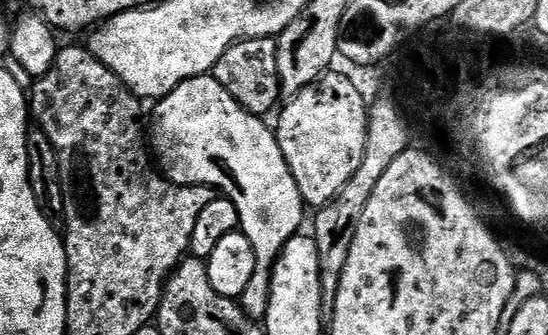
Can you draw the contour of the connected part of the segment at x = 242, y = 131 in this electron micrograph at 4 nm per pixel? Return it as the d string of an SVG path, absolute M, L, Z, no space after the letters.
M211 75L191 77L189 81L174 87L174 91L159 98L155 105L152 129L150 125L150 149L159 172L174 185L210 185L234 203L240 220L239 232L244 233L250 241L256 260L254 277L250 279L238 304L249 318L264 318L268 310L272 267L282 247L290 238L301 232L300 224L303 223L306 212L304 200L298 191L298 183L294 183L294 175L290 175L290 167L278 147L275 132L269 126L267 129L257 114L245 111L232 98L230 91L226 91L226 87L222 87L222 83L218 83Z

